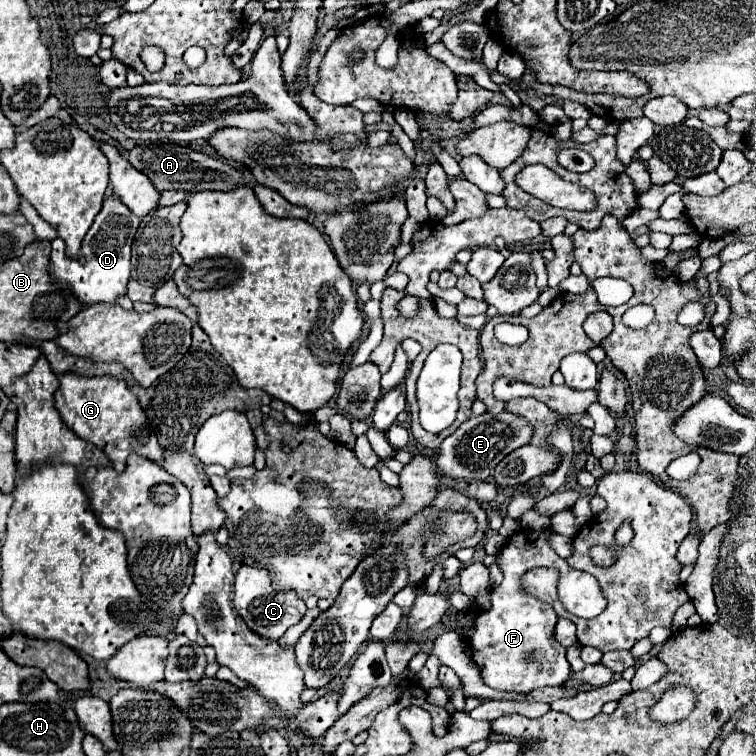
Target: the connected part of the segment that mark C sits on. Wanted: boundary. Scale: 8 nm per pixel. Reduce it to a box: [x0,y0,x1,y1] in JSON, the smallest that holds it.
[234,565,306,639]

